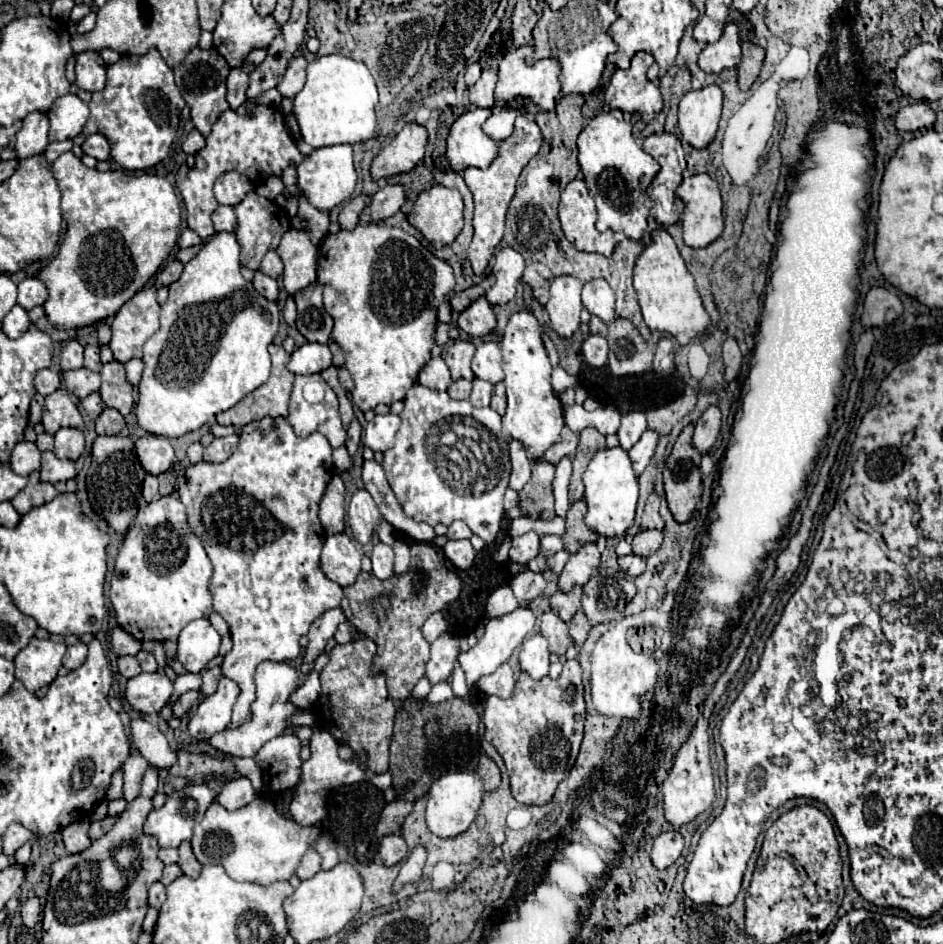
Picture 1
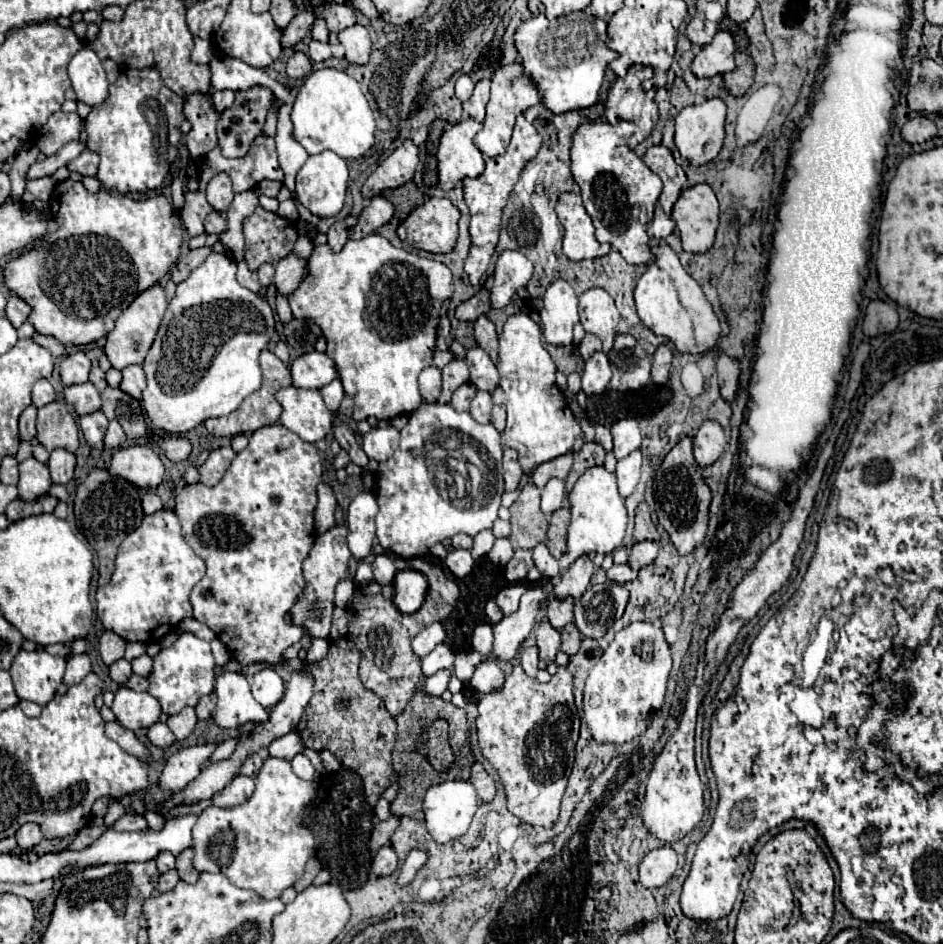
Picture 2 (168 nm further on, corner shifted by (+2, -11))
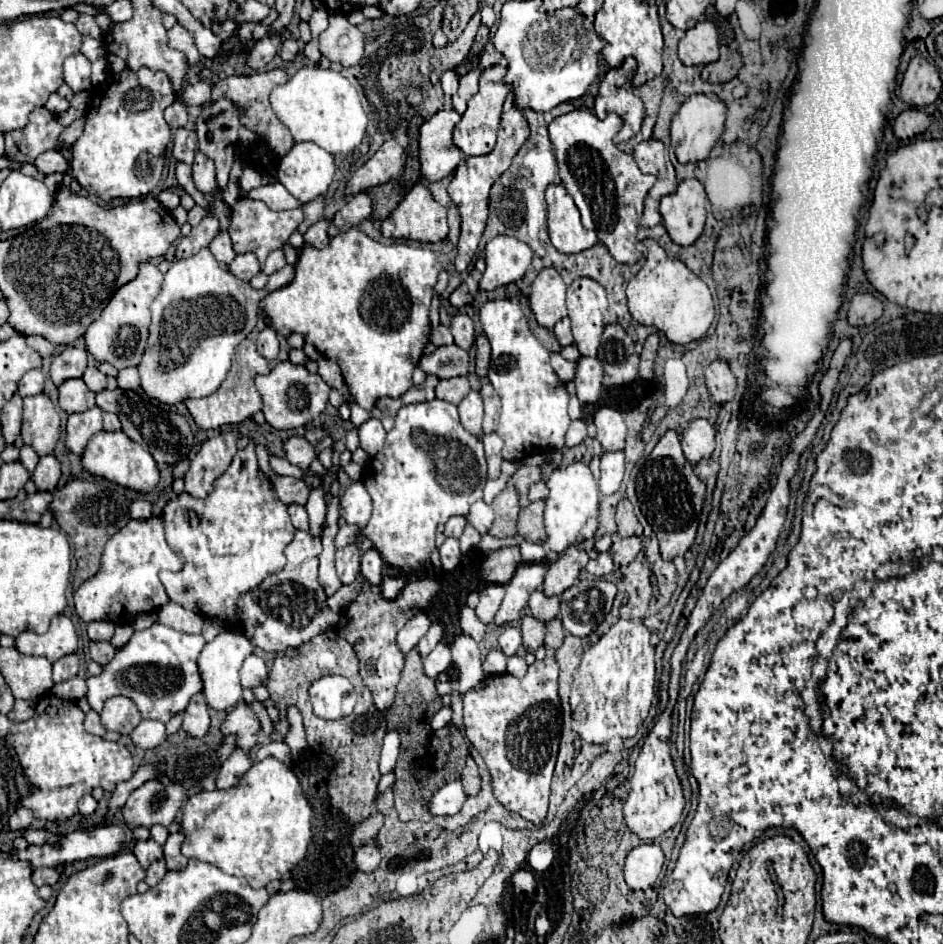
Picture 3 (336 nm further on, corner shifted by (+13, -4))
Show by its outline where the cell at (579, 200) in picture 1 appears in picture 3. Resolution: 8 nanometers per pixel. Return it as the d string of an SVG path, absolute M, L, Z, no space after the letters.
M549 186L547 194L547 232L551 244L565 254L577 254L591 248L597 236L583 228L579 210L567 190L559 186Z

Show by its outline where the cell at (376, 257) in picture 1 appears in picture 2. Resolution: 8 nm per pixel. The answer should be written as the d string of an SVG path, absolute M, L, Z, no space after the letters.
M372 233L372 235L366 235L358 241L348 239L348 243L344 245L344 249L340 253L334 253L328 243L316 245L310 259L308 259L306 281L288 297L288 301L290 301L292 313L294 313L296 319L310 319L310 321L314 321L316 325L322 327L322 333L324 333L326 343L328 343L326 355L334 359L340 381L344 385L344 391L346 391L346 395L350 395L354 399L354 415L352 417L356 421L362 421L362 419L374 415L376 419L384 421L384 419L394 419L396 415L408 415L414 409L418 409L418 405L422 403L422 397L420 397L420 391L418 391L418 375L424 367L432 365L432 355L434 355L434 349L436 349L436 329L438 329L438 319L440 319L440 307L446 299L452 297L452 293L454 293L452 273L444 263L438 263L434 259L426 259L426 257L418 257L418 255L408 253L404 249L398 249L386 237L382 237L378 233Z

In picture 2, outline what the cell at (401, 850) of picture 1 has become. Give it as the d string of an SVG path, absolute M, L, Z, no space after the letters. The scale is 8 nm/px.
M384 845L384 847L374 855L372 871L374 871L376 875L384 877L384 875L392 875L396 869L398 869L398 855L396 855L396 851L394 851L390 845Z

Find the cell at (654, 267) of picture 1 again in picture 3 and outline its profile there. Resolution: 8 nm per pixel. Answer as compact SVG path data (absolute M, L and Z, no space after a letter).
M645 240L647 258L635 278L627 286L629 312L643 326L661 330L673 344L689 344L701 340L715 317L715 304L707 284L693 274L681 260L669 258L655 240Z

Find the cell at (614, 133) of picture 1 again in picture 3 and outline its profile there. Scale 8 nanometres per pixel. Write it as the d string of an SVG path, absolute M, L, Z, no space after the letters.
M581 108L555 118L549 124L549 138L555 146L559 176L581 212L583 226L597 234L599 242L607 246L617 262L635 264L643 256L641 242L637 240L643 200L655 184L655 178L645 176L633 156L613 144L613 136L621 126L623 120L617 114L599 120L590 109Z

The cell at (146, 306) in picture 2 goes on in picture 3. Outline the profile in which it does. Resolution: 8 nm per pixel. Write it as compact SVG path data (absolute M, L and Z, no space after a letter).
M141 262L139 274L113 294L109 304L103 308L101 316L89 324L83 336L87 352L97 362L109 362L117 370L137 366L141 362L141 356L147 348L147 336L149 336L149 322L151 322L149 308L161 290L161 282L163 282L163 274L159 272L159 268L151 262Z

